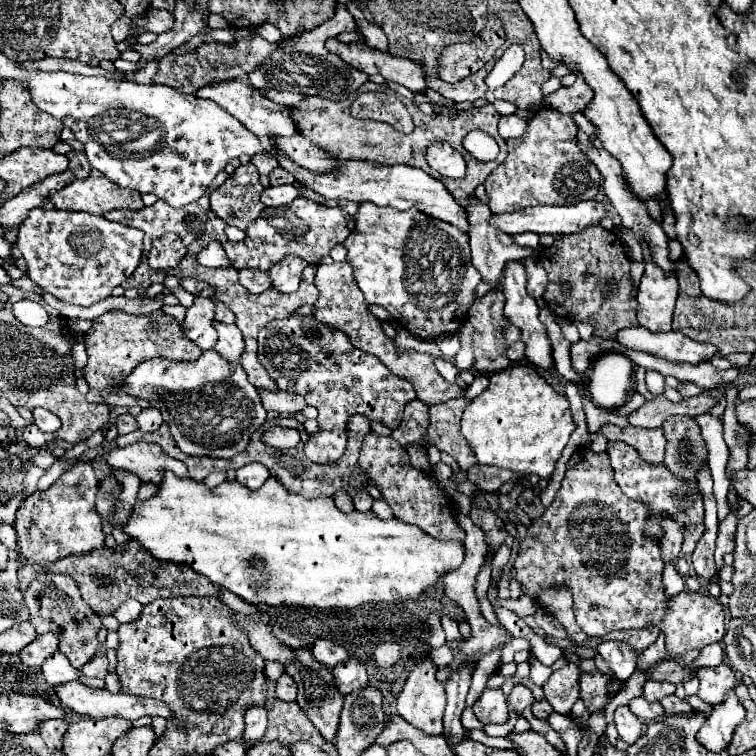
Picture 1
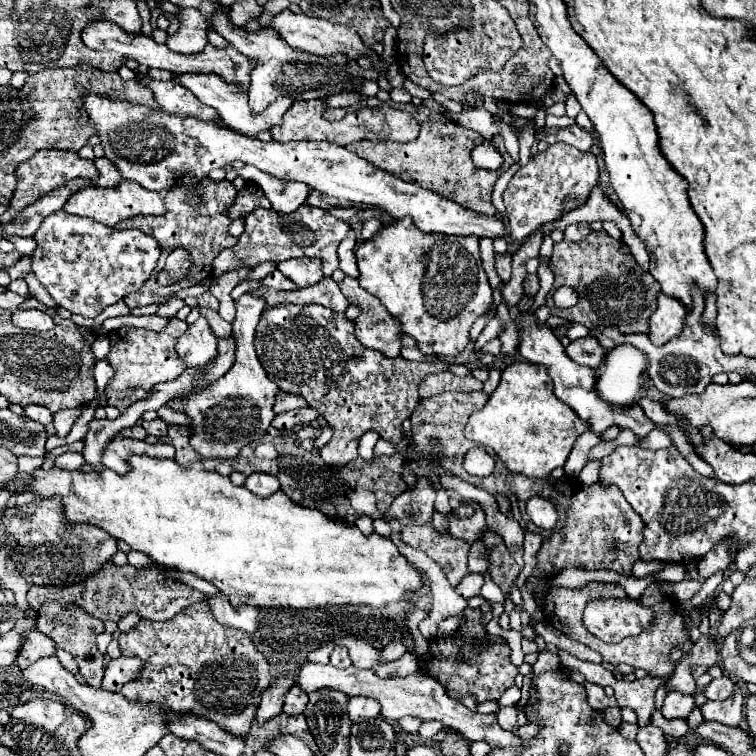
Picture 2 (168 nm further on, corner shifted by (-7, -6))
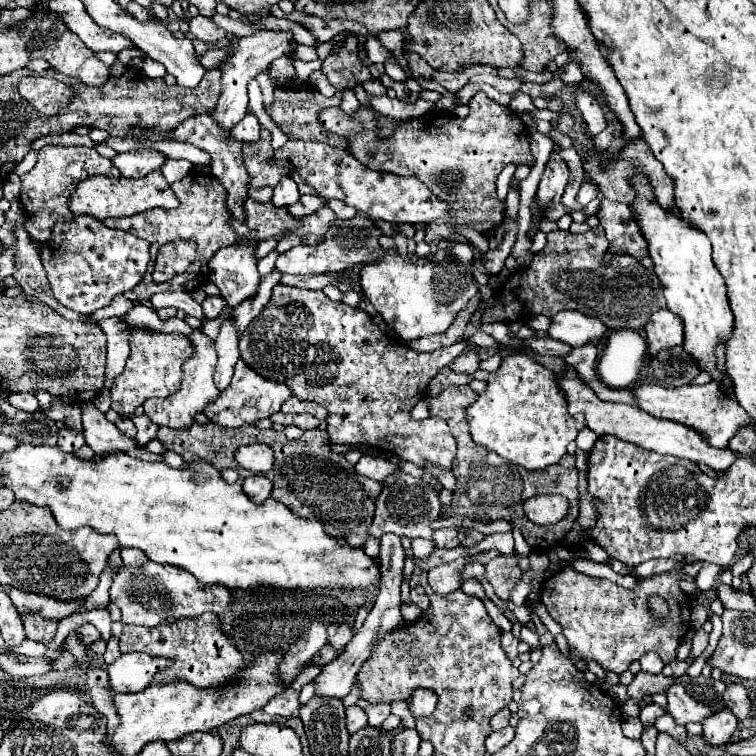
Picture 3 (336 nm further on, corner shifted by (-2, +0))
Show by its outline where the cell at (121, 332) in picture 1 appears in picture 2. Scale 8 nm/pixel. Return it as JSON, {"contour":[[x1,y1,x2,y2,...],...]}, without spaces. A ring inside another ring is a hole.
{"contour":[[171,318,161,332,153,332,147,328,129,328,129,326,109,332,107,336,111,340,111,352,107,360,109,360,109,366,115,370,115,376,105,388,107,404,113,404,119,410,123,410,135,400,141,400,151,390,153,384,177,378,187,368,187,364,175,352,175,340,185,330,187,330,185,320]]}

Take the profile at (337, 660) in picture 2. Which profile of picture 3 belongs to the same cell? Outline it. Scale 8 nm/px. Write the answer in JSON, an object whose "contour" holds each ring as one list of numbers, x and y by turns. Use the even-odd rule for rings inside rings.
{"contour":[[330,624,328,628,328,644,334,648,344,648,354,636,352,624]]}

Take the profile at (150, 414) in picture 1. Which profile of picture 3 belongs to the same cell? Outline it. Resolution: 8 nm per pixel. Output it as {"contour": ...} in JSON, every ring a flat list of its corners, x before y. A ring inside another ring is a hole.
{"contour":[[142,414,142,416,134,416,132,420,134,420,136,428,138,428,138,434,136,434,134,440,138,442,140,448,146,448,146,444,148,444,150,440,156,440,156,432,158,432,158,428,156,428,154,424,150,424,148,418,146,418,144,414]]}

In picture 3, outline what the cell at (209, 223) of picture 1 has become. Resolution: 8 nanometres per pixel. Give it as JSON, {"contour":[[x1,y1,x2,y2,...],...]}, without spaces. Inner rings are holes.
{"contour":[[192,172,186,178,174,182,172,190,174,190,174,194,178,194,178,200,180,200,180,208,176,208,176,210,154,208,154,210,148,210,148,212,142,212,142,214,130,216,130,218,102,220,102,224,108,228,126,230,138,238,144,238,146,242,150,242,152,256,156,256,158,248,166,242,172,242,178,238,194,240,198,244,198,250,196,250,192,286,194,284,198,286,198,284,202,284,202,276,208,274,208,260,214,256,214,252,230,246,236,240,236,234,234,234,234,230,230,230,230,224,228,224,226,192,222,190,222,184,214,176,200,174,200,172]]}

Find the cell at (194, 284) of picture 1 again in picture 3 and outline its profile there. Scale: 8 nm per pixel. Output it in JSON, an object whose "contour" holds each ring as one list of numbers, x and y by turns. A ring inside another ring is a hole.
{"contour":[[208,296,208,298,202,302,206,320,214,320,216,314,220,314,220,312,224,310,224,306,226,306,226,302,222,302,222,296]]}

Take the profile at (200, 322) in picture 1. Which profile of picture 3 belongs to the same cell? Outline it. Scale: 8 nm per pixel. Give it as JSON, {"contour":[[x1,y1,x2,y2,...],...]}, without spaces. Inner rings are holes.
{"contour":[[200,330,194,332,190,336,190,342,194,346,194,356,190,360,186,360,184,366,184,378,182,378,182,386,176,394,172,394,170,398,154,398,154,400,146,400,144,402,144,414,150,418,150,422,154,422,156,426,168,426,174,430,188,430,194,422,196,422,196,414,204,412,204,408,208,404,212,404,218,398,218,388,214,386,212,374,214,374,214,366,216,366,216,350,214,350,214,342,204,336]]}

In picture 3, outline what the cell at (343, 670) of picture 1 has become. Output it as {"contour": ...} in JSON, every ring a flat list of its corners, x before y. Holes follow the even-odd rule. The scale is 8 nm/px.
{"contour":[[350,706,346,708,346,728,350,734,356,734,360,728,368,726,368,718,366,718,366,712,358,706]]}

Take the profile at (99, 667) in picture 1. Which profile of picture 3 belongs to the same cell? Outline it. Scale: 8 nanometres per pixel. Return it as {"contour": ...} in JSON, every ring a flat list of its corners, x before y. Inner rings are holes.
{"contour":[[142,652,122,654,108,666,108,676,114,692,140,692,154,682,160,670,170,668,174,662,168,658,154,658]]}

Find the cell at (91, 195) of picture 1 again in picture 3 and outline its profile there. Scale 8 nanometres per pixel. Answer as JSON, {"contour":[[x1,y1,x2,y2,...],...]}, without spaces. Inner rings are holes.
{"contour":[[156,170,146,178,108,178,108,176,90,176,78,184,72,194,70,210,72,214,92,216,96,220,104,218,124,218,130,214,140,214,152,208,178,208,180,202,174,196,166,178]]}

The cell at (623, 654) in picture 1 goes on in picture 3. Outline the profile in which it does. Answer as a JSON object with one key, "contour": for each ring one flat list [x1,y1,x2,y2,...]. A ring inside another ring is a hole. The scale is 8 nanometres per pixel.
{"contour":[[648,652,644,658,640,658,640,664,642,664,642,670,650,672,650,674,660,674,664,668,662,660,654,652]]}

